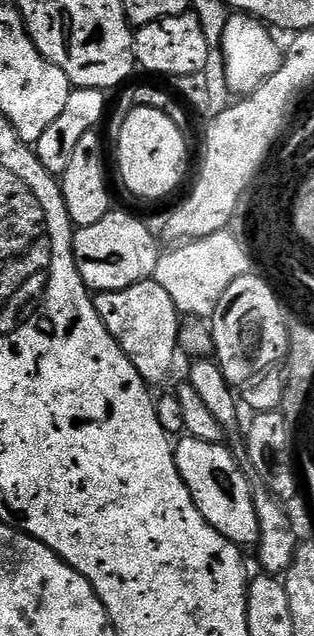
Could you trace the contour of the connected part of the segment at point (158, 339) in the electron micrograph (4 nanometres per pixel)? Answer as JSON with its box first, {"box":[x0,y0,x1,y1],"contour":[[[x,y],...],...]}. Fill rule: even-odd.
{"box":[94,279,180,387],"contour":[[[154,279],[141,281],[120,291],[95,292],[94,306],[98,320],[112,335],[115,346],[136,367],[139,378],[151,387],[157,387],[170,373],[174,356],[179,356],[178,335],[180,314],[160,283]]]}

